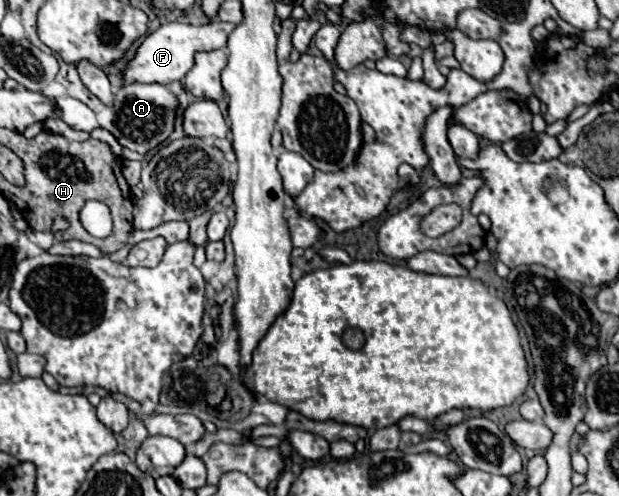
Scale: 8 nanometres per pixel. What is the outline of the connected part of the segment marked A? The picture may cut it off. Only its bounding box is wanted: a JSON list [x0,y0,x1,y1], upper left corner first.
[113,84,179,154]

